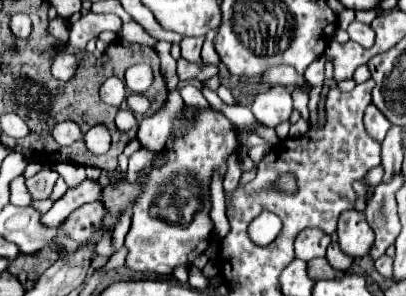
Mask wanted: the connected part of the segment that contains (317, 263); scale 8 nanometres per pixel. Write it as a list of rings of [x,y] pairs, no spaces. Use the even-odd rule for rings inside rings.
[[[315,258],[307,262],[307,274],[311,276],[311,280],[323,280],[323,278],[335,278],[337,274],[343,274],[343,272],[331,268],[331,264],[325,258]]]

